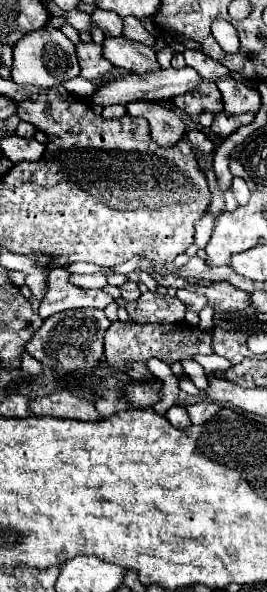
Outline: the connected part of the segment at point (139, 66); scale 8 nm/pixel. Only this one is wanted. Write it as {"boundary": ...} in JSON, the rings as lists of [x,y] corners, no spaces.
{"boundary":[[[106,37],[102,55],[116,67],[122,67],[130,73],[150,73],[160,71],[156,51],[144,43],[136,43],[124,37]]]}

